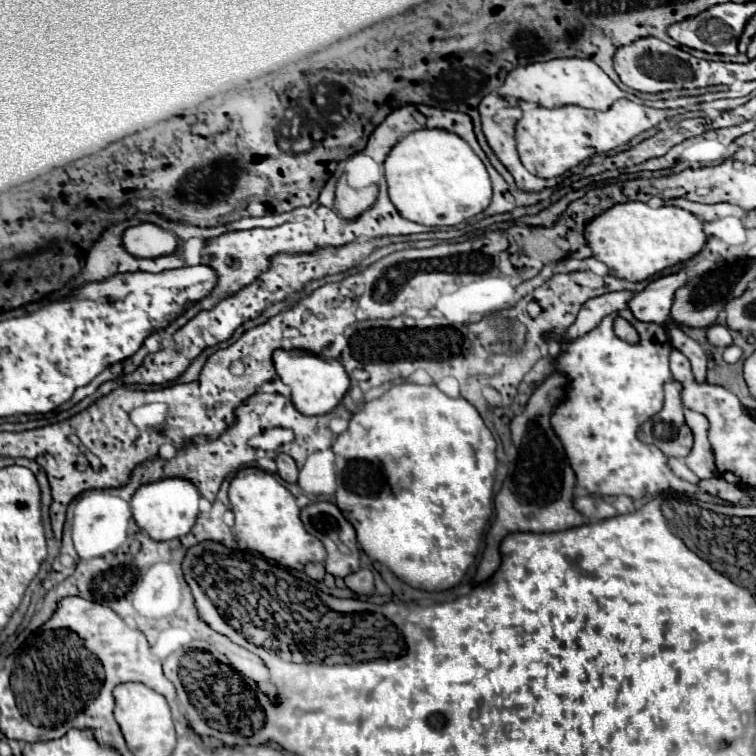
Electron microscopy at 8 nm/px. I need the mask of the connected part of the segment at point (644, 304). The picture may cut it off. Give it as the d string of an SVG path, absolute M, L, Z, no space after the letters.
M684 272L652 280L642 292L634 294L628 300L626 308L640 322L662 324L670 318L670 306L672 306L672 300L674 300L674 292L684 284L686 284Z

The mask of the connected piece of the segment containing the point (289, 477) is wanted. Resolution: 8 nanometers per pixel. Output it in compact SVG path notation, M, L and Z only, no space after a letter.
M278 454L276 464L278 464L278 474L284 482L296 482L298 480L298 466L296 466L294 458L290 458L288 454Z

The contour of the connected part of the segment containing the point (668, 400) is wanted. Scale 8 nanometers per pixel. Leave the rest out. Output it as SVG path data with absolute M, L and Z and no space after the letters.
M668 380L664 384L664 408L638 428L638 438L646 444L658 446L666 456L686 456L692 450L692 432L684 422L680 402L682 384Z

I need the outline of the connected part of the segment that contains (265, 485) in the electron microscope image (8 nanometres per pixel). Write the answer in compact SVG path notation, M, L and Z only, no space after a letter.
M256 466L242 468L230 482L228 498L236 516L234 536L242 540L248 550L260 552L264 558L292 570L304 570L308 562L324 562L324 544L304 530L296 498L270 472L264 472Z

